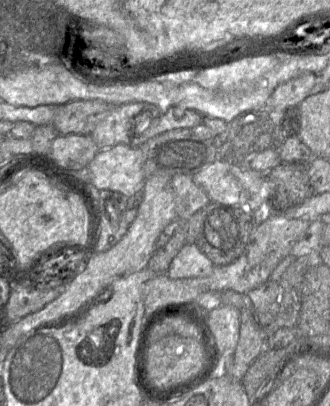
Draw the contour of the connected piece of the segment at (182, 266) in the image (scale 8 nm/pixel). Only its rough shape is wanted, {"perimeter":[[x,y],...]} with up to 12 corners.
{"perimeter":[[194,244],[171,261],[171,279],[209,276],[214,264]]}

